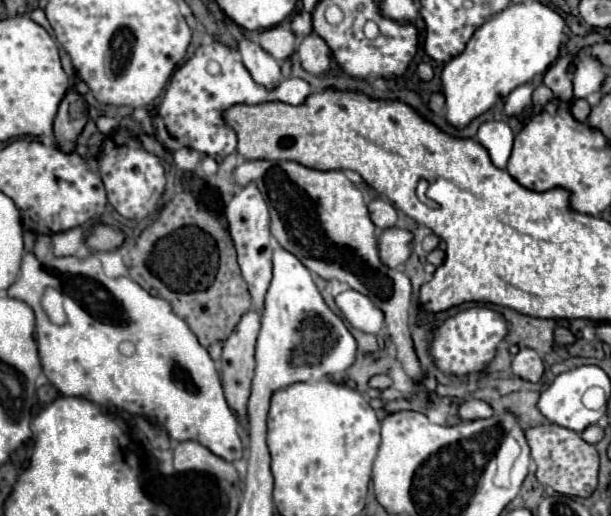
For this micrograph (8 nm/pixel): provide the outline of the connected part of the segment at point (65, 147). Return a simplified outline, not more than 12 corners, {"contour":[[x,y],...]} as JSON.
{"contour":[[70,91],[54,121],[56,147],[72,153],[86,121],[84,99]]}

